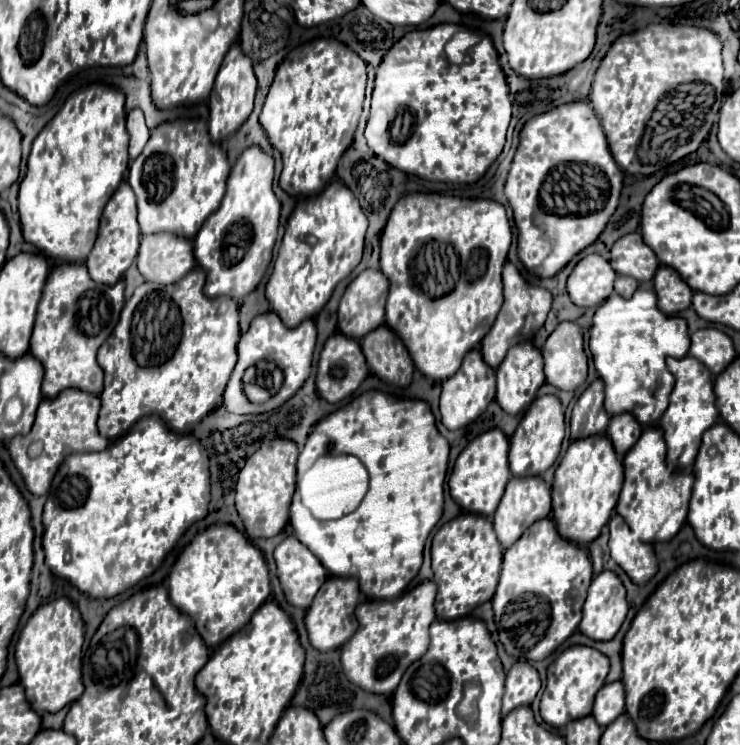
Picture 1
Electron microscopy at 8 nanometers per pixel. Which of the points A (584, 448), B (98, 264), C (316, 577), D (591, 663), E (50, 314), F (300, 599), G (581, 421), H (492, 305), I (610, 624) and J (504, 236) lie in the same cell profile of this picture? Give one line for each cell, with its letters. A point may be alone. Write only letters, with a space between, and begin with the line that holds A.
A
B
C F
D
E
G
H J
I

